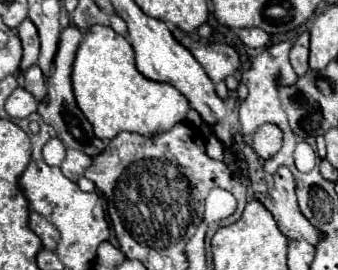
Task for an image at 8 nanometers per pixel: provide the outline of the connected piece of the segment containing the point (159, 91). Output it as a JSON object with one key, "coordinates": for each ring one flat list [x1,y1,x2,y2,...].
{"coordinates":[[92,25,84,33,72,65,72,89,80,111,84,111,94,127,94,135,100,139,114,139,120,131,152,137,184,121,190,109,186,97,176,87,140,75,128,39,106,25]]}

